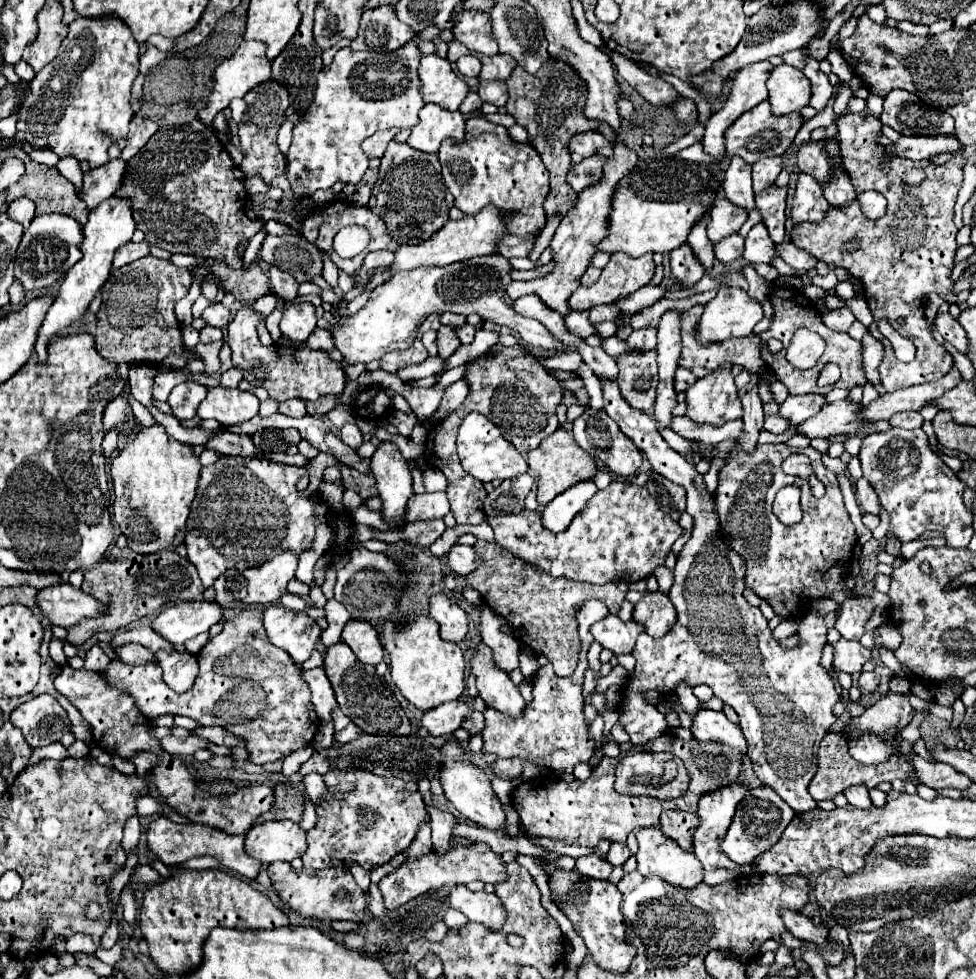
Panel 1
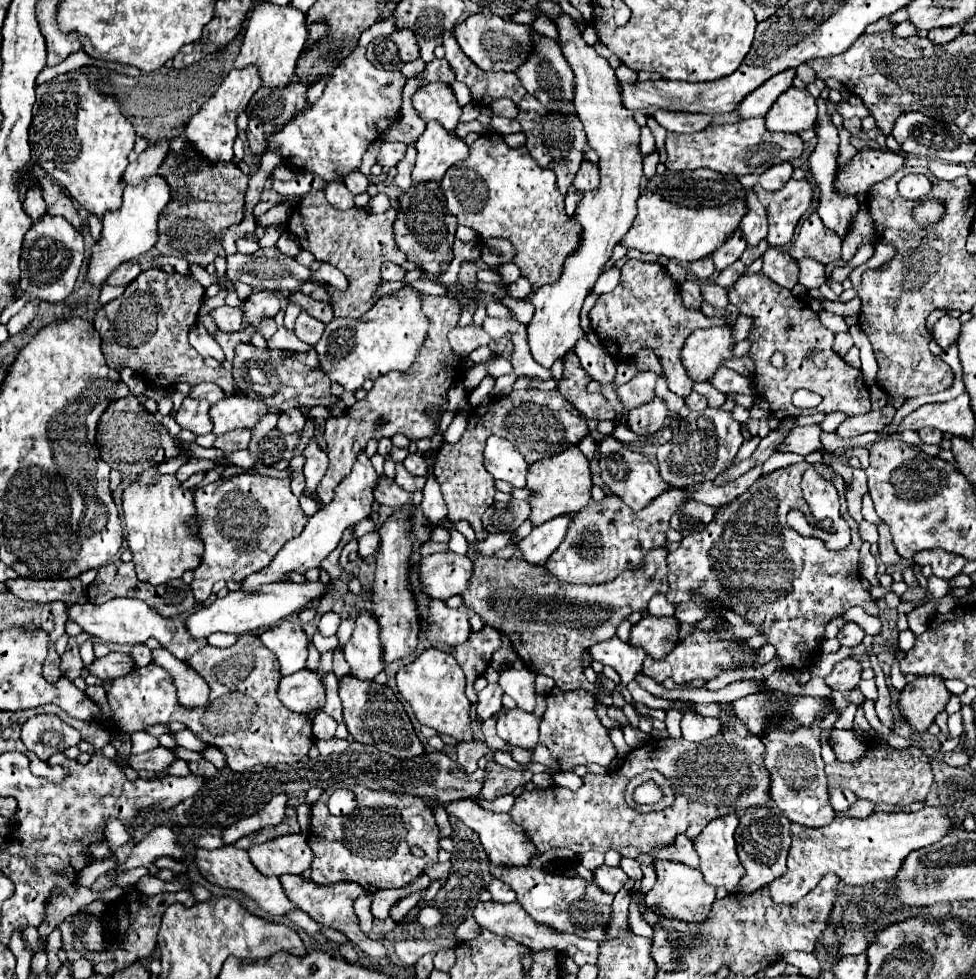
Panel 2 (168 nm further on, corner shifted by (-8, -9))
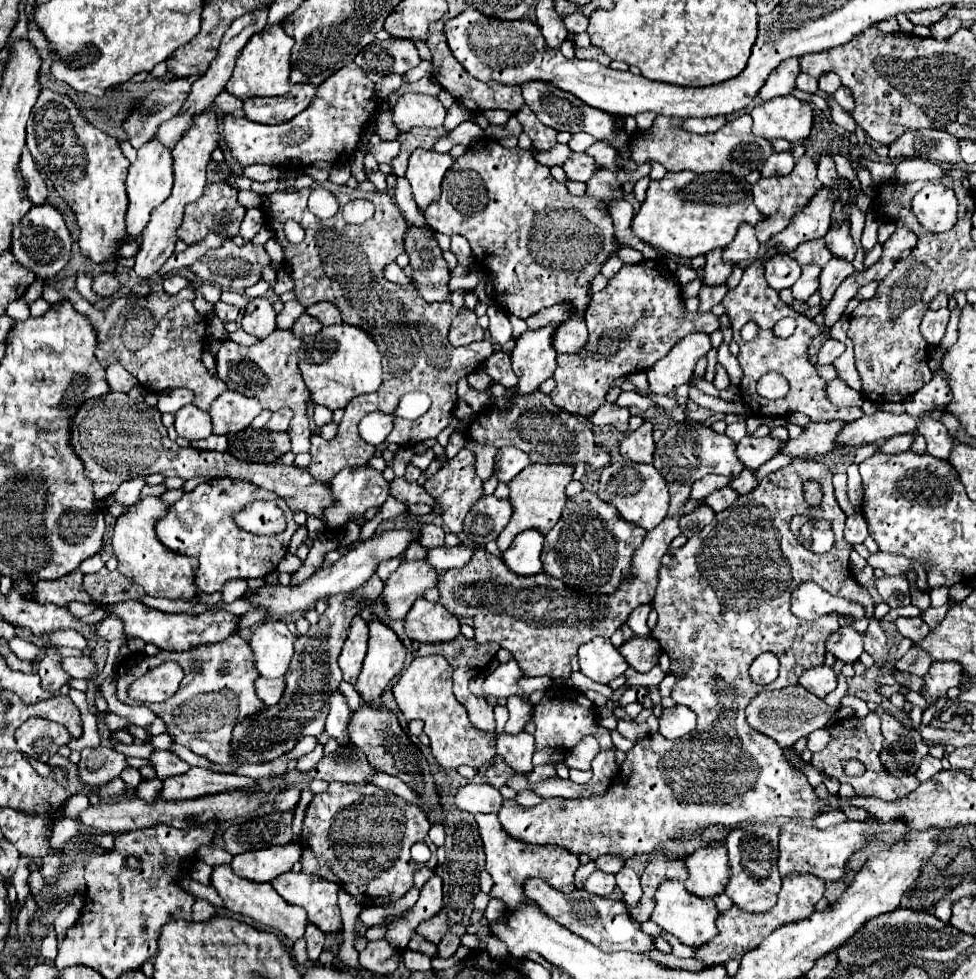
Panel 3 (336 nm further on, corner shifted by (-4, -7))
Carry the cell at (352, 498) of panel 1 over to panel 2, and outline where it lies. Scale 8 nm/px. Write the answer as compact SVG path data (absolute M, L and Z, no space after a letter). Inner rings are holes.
M361 453L361 457L357 459L357 465L353 465L351 475L337 485L333 501L329 505L325 505L321 511L317 511L307 521L307 525L305 525L305 529L303 529L303 533L299 537L295 537L293 541L285 543L285 549L281 549L281 553L277 553L277 557L273 559L273 565L269 565L269 569L263 569L261 573L255 573L249 579L245 579L241 583L241 589L257 589L257 587L261 587L265 583L283 581L283 579L287 579L285 577L287 571L305 573L311 567L319 567L319 563L337 547L337 543L343 537L343 531L371 515L371 505L375 501L373 489L377 487L377 481L379 481L379 477L377 477L369 457L365 453Z

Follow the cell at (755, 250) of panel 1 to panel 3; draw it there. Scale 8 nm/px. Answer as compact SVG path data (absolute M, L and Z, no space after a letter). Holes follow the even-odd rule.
M787 253L765 261L765 279L767 279L769 287L773 287L777 291L793 287L795 281L799 279L799 275L801 275L801 267Z

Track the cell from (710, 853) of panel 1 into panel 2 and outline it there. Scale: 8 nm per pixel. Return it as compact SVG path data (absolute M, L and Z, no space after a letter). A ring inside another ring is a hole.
M737 815L711 821L695 843L695 851L701 861L699 871L703 873L705 883L725 887L729 893L737 891L735 887L743 877L743 865L739 863L733 839L737 823Z

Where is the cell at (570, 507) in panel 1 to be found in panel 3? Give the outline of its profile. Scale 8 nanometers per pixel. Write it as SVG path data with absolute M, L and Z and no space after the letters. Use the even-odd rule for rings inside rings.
M523 531L513 539L511 547L503 553L503 561L517 575L541 573L543 545L545 545L545 535L541 535L541 531Z

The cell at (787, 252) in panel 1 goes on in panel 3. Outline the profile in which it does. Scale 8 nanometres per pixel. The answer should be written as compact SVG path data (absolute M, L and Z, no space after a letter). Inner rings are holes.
M813 265L803 267L803 273L801 273L799 281L791 287L795 299L805 303L817 291L817 287L819 287L819 273L821 273L821 267L813 267Z

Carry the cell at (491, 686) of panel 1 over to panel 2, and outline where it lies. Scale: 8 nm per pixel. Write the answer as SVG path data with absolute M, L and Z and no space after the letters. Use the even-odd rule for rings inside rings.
M521 709L505 711L497 719L497 735L509 745L531 751L539 741L539 719Z

